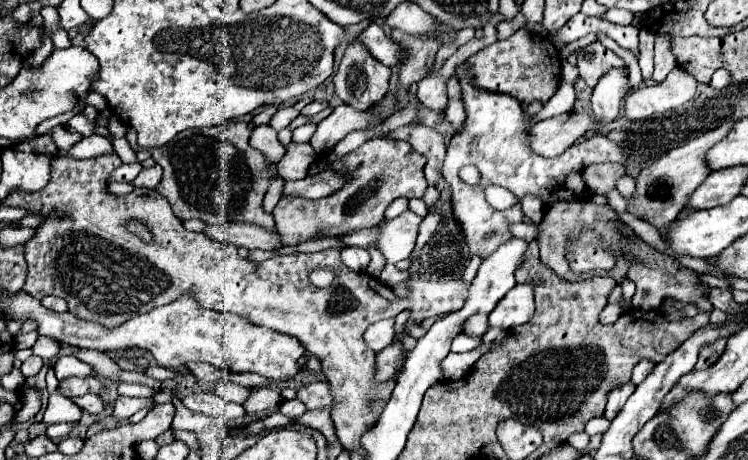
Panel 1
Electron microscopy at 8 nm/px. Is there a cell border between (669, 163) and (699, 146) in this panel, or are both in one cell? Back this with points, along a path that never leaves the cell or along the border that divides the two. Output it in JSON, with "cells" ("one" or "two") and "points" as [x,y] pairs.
{"cells":"one","points":[[685,162]]}

